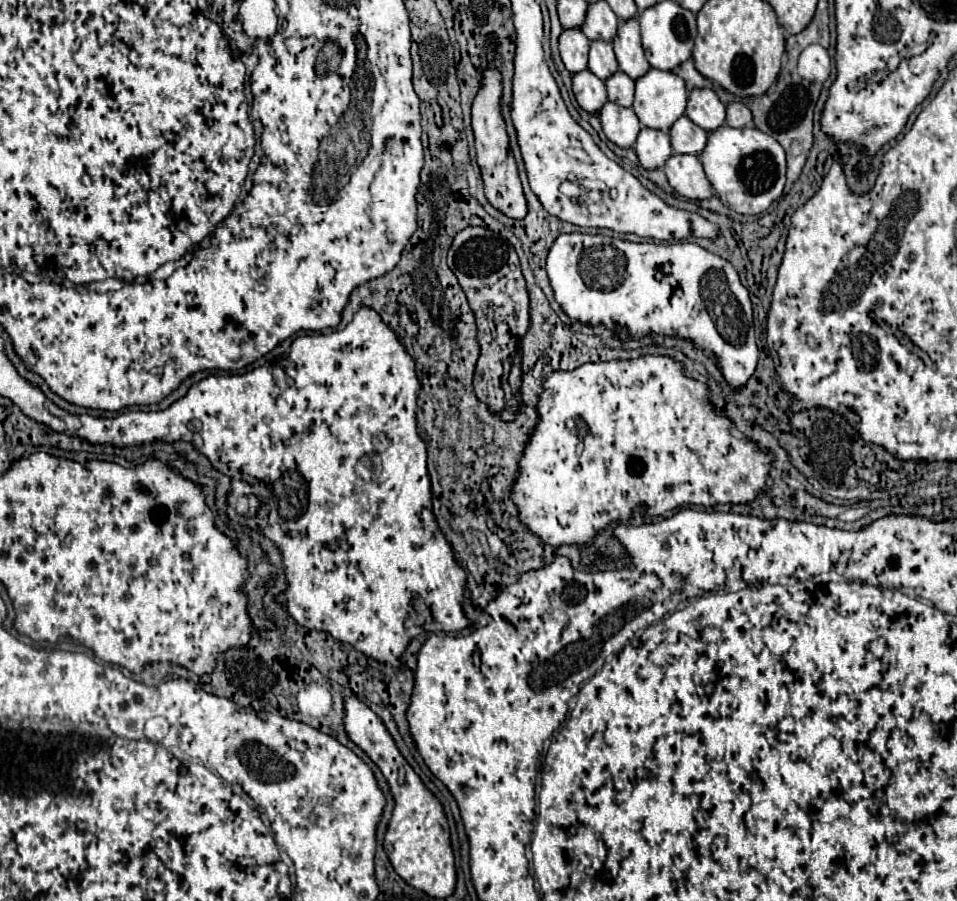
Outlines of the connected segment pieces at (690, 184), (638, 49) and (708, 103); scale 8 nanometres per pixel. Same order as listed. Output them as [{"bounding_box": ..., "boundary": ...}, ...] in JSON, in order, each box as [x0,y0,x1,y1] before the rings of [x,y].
[{"bounding_box":[664,153,714,201],"boundary":[[[672,153],[664,165],[664,173],[672,189],[690,201],[704,201],[714,197],[714,189],[706,179],[702,163],[694,155]]]},{"bounding_box":[612,19,650,79],"boundary":[[[636,19],[622,21],[618,27],[618,35],[612,41],[614,53],[618,59],[620,71],[624,71],[630,79],[642,77],[642,73],[650,71],[650,63],[644,57],[644,49],[640,43],[640,27]]]},{"bounding_box":[686,89,726,133],"boundary":[[[694,89],[688,99],[686,117],[690,117],[690,121],[694,121],[706,133],[712,133],[714,129],[724,125],[726,107],[720,103],[720,99],[716,97],[714,91]]]}]

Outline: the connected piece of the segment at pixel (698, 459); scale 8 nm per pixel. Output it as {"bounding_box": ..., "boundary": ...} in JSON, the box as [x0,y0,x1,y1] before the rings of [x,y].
{"bounding_box":[514,355,772,547],"boundary":[[[646,355],[632,361],[610,361],[610,363],[586,363],[574,371],[554,371],[544,381],[546,391],[542,393],[538,411],[540,411],[540,423],[530,437],[524,457],[520,461],[520,477],[514,483],[514,503],[520,511],[520,519],[524,525],[530,527],[532,533],[536,533],[544,543],[550,543],[554,547],[562,543],[580,543],[588,545],[594,539],[594,533],[608,527],[612,521],[628,519],[628,511],[632,511],[636,505],[646,503],[648,515],[662,515],[666,511],[672,511],[680,505],[716,505],[716,503],[750,503],[756,499],[758,493],[766,489],[768,481],[768,467],[772,461],[772,455],[764,455],[756,443],[746,439],[734,439],[730,433],[730,419],[718,417],[712,411],[708,411],[708,397],[706,387],[702,387],[698,381],[686,377],[682,373],[680,363],[672,361],[670,357],[654,357]]]}

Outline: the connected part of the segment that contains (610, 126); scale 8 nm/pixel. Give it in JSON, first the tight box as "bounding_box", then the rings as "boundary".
{"bounding_box":[600,101,640,149],"boundary":[[[608,101],[600,111],[600,123],[602,123],[604,135],[620,149],[632,147],[634,141],[638,139],[640,123],[632,109],[626,109]]]}

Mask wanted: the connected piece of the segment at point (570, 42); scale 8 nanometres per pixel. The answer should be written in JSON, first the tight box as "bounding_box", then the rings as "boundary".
{"bounding_box":[560,29,590,75],"boundary":[[[568,29],[560,35],[560,55],[566,65],[566,69],[574,75],[582,69],[588,69],[588,47],[590,41],[584,37],[580,29]]]}

